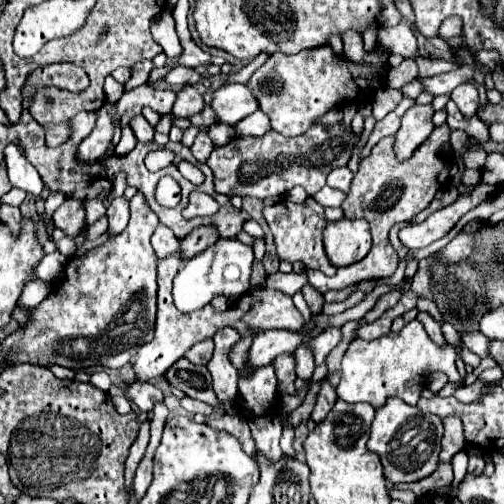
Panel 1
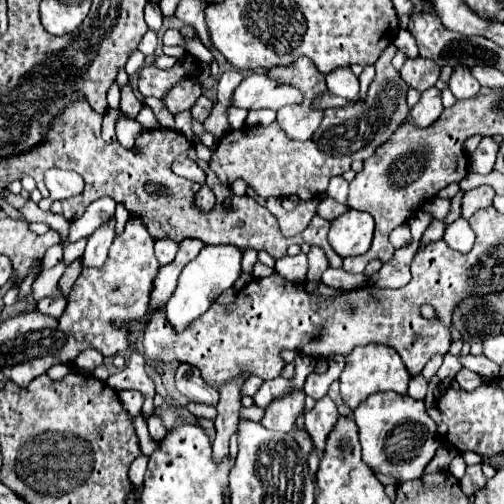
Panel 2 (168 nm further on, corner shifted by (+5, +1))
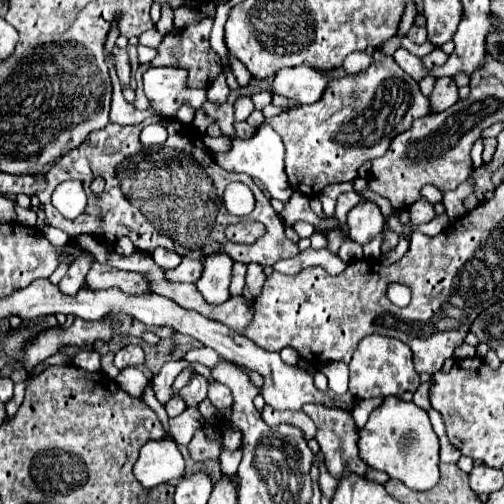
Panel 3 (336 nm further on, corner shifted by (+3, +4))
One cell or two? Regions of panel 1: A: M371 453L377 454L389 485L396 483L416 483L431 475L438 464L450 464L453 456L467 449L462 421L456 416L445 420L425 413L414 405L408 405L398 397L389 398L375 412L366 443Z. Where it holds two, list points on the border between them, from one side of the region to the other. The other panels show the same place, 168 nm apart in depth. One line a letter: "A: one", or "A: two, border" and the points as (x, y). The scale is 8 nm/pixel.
A: two, border (443, 420), (441, 447), (437, 457), (438, 463)

